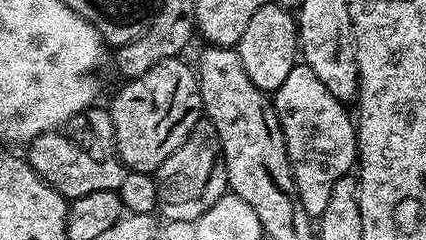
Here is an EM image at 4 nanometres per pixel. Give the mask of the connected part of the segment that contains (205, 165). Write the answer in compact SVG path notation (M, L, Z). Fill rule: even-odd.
M206 119L200 120L186 135L182 147L162 163L155 171L156 186L158 187L158 203L156 213L168 221L188 221L194 223L203 213L210 211L218 199L229 192L226 159L220 149L218 127Z

